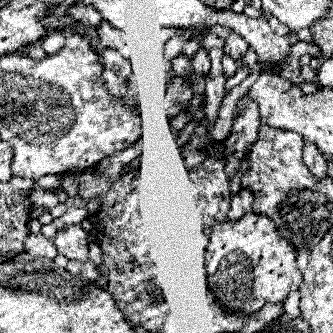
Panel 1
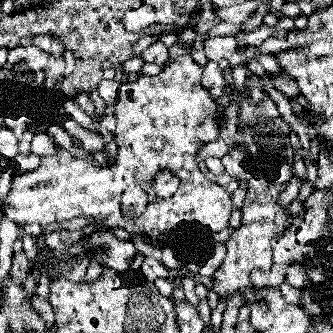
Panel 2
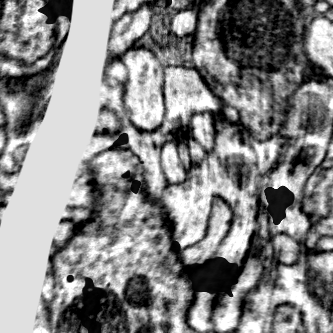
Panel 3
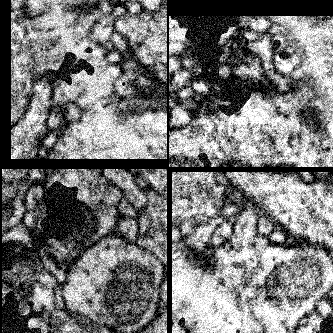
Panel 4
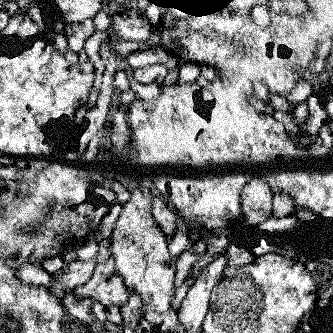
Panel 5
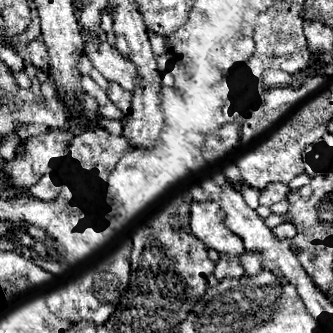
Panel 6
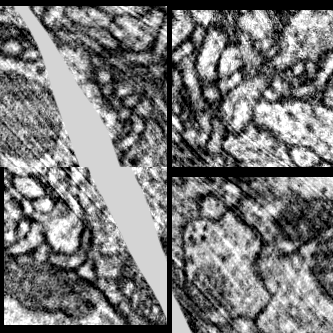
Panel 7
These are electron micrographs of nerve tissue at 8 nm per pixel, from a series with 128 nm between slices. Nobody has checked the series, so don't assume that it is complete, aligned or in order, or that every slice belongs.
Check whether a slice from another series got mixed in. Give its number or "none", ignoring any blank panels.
3

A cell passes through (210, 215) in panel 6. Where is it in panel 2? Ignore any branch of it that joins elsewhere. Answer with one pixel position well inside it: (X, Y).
(283, 325)

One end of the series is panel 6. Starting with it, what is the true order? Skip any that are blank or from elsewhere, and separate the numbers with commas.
6, 7, 1, 4, 5, 2

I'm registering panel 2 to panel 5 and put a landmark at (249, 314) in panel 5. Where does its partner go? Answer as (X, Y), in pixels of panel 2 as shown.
(129, 324)

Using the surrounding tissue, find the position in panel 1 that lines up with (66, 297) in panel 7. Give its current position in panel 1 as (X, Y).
(90, 295)

